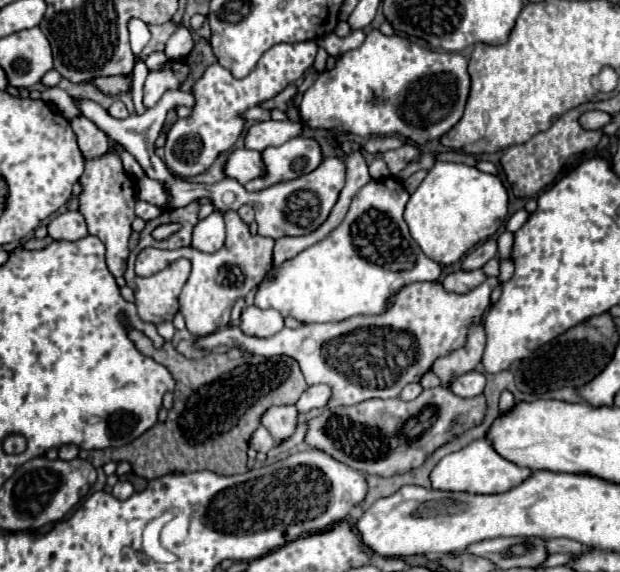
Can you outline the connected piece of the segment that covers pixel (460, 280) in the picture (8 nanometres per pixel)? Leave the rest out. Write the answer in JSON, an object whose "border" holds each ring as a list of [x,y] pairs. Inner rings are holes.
{"border":[[[459,269],[459,271],[449,273],[441,283],[451,293],[469,293],[475,287],[479,287],[485,281],[485,277],[487,275],[483,273],[483,269],[473,269],[473,271]]]}

